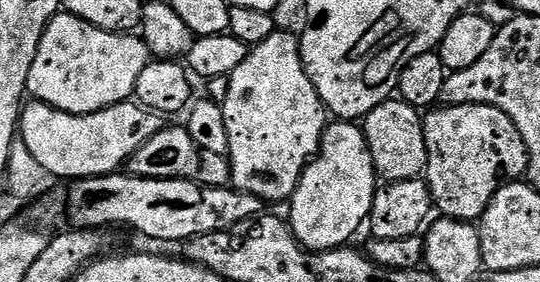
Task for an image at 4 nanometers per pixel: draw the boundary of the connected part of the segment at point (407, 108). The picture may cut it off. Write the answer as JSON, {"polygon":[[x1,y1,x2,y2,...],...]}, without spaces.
{"polygon":[[401,100,381,102,364,119,368,148,372,152,374,173,386,182,422,178,426,172,426,141,419,107]]}

